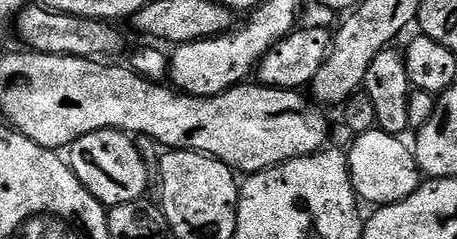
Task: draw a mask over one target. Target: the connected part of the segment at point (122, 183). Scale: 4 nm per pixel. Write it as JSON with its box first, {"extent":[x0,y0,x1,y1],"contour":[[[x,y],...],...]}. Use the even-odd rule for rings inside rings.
{"extent":[67,131,151,208],"contour":[[[96,131],[79,137],[79,141],[68,148],[67,162],[75,177],[79,177],[81,184],[106,208],[142,198],[149,187],[151,172],[143,165],[136,142],[123,131]]]}

